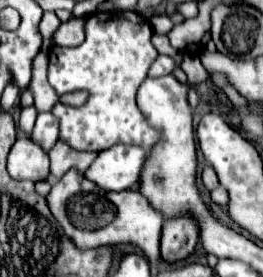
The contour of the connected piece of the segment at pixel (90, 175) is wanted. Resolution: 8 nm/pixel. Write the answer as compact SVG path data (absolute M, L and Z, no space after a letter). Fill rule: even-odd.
M117 144L97 154L93 164L85 170L85 178L105 192L127 190L139 182L145 158L145 148Z

